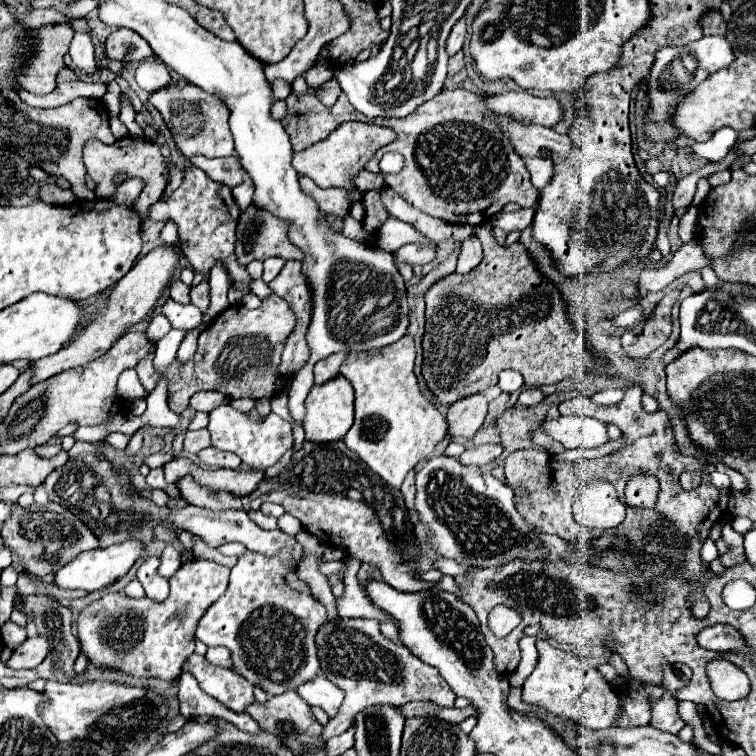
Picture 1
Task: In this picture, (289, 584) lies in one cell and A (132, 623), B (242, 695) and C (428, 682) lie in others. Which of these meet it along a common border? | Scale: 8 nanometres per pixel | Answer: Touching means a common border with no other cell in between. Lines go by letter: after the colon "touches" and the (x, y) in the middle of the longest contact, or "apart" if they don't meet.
A: touches (213, 603)
B: touches (243, 676)
C: touches (316, 647)

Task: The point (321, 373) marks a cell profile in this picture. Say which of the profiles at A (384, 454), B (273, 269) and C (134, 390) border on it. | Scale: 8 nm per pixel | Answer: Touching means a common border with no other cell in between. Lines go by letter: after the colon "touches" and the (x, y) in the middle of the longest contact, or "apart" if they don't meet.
A: touches (343, 362)
B: apart
C: apart

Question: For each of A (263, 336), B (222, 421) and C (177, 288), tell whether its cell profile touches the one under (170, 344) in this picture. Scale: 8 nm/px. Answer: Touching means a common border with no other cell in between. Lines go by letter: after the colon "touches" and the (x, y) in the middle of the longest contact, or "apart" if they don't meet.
A: touches (169, 365)
B: apart
C: apart

